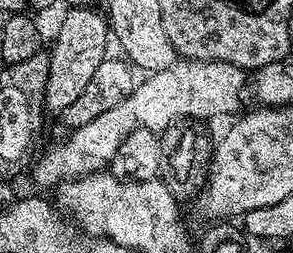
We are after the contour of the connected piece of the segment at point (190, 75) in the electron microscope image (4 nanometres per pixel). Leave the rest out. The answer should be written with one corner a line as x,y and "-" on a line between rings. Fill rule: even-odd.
178,59
171,67
146,76
142,85
141,82
134,84
130,93
115,103
111,111
103,111
99,119
91,119
91,123
72,130
66,141
51,146
38,161
36,158
31,169
33,181
39,188
53,191
64,181
104,170
112,162
115,151
119,151
119,143
123,143
133,129
149,129
161,135
182,119
205,119
201,117
217,117
220,113
236,114
241,96
245,93
245,77
246,70
231,63

